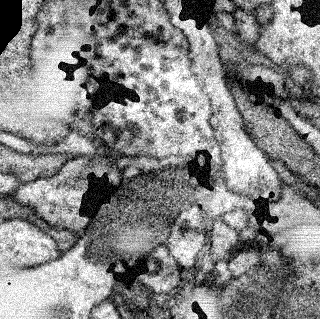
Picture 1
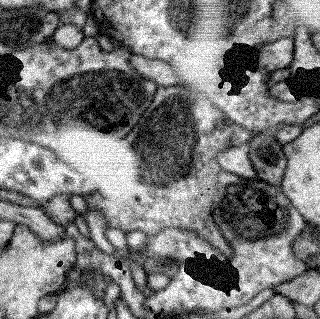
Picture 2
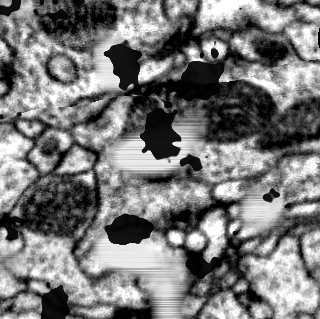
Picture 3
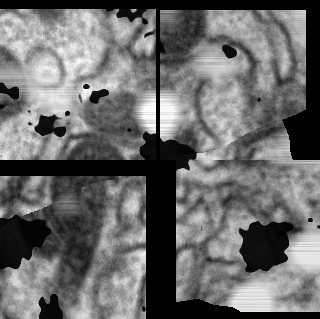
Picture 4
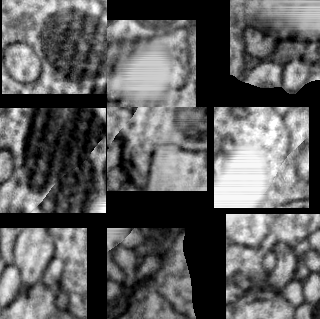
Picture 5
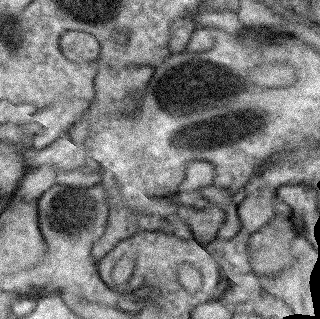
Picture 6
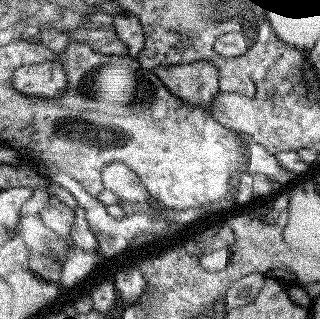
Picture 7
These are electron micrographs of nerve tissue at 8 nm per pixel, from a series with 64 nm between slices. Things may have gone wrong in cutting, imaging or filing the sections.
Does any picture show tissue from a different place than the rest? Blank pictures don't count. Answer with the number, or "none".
1

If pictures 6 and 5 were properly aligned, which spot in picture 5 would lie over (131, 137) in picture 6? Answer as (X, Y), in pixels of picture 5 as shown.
(120, 60)

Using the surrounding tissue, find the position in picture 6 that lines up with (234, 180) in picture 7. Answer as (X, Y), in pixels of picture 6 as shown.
(107, 194)

